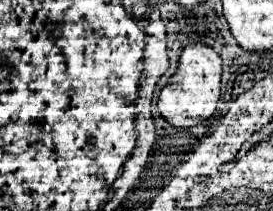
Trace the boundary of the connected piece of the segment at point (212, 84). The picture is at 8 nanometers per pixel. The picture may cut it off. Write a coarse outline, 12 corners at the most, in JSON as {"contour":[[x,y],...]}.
{"contour":[[203,43],[183,49],[159,95],[159,115],[193,127],[215,113],[221,57]]}

